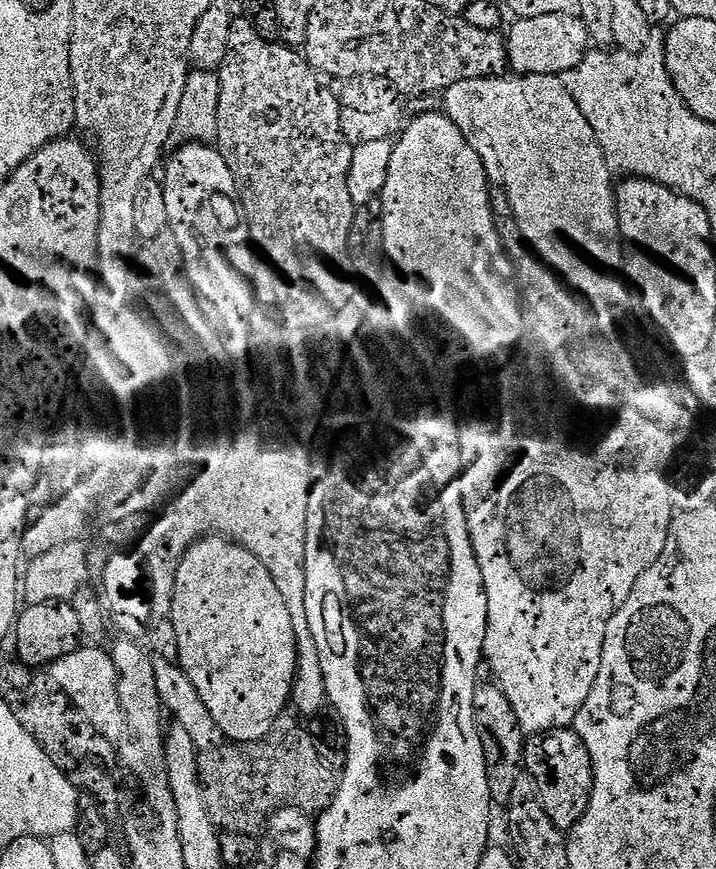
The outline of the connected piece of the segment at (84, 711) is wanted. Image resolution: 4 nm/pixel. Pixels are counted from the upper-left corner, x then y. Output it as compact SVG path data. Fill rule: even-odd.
M85 646L77 652L58 652L54 654L54 662L50 666L42 666L42 670L50 670L51 680L56 683L56 688L70 703L76 713L91 726L97 736L107 738L115 737L121 727L120 708L114 698L114 682L110 674L110 666L102 662L103 651Z

